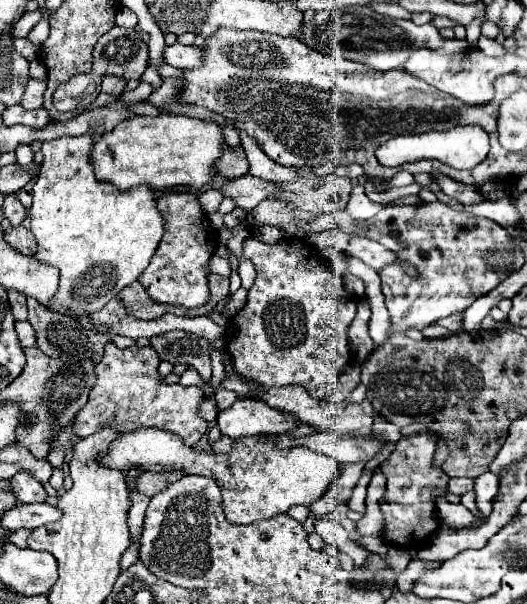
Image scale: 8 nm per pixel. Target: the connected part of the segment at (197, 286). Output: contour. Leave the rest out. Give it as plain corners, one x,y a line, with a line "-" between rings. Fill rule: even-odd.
166,193
158,199
158,209
166,221
166,231
152,257
152,263
140,275
140,283
148,295
158,303
172,303
184,307
198,307
210,299
208,293
208,261
218,247
218,231
210,225
198,195
194,193

